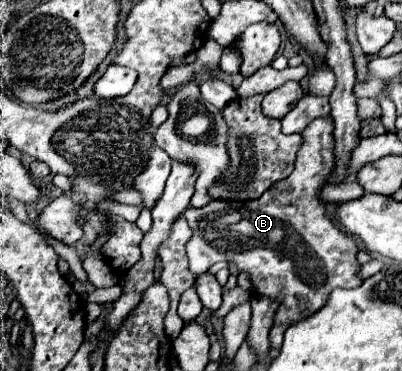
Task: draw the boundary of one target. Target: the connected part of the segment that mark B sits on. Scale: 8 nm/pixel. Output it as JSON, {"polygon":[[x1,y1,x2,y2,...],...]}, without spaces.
{"polygon":[[332,116,318,118,302,132,302,148,296,158,294,172,276,182,260,200,244,204,214,200,208,206,184,212,194,236,188,242,190,272,200,276,214,262,232,260,240,272,248,272,254,290,270,294,280,302,270,330,274,348,282,346,284,332,290,324,316,314,330,298,334,288,354,288,362,284,356,260,358,246,354,238,342,232,326,216,326,206,320,198,322,188,334,170,334,120]]}

